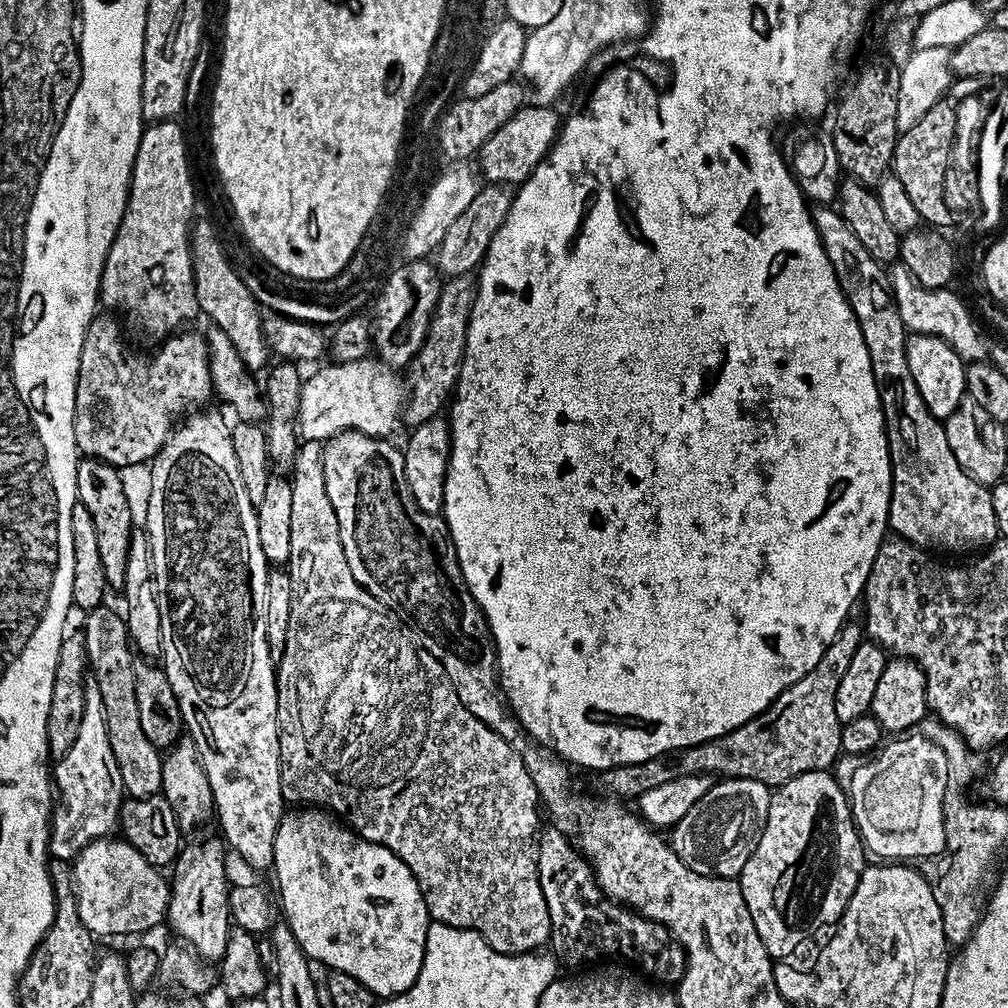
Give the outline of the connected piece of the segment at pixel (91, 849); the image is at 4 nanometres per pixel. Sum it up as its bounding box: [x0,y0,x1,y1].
[72,838,170,937]

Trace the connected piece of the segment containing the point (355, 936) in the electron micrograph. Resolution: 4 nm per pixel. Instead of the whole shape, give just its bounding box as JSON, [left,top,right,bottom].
[272,806,430,998]

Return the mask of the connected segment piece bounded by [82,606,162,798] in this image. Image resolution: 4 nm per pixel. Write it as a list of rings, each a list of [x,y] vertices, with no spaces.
[[[108,607],[94,608],[83,617],[82,631],[86,642],[90,676],[98,686],[98,694],[102,694],[106,730],[110,734],[110,750],[114,750],[114,758],[120,767],[125,793],[132,798],[155,796],[160,792],[162,782],[162,752],[152,745],[150,738],[146,738],[146,734],[142,734],[142,725],[138,718],[138,698],[134,698],[134,666],[132,665],[134,654],[128,638],[128,626],[121,613],[119,616],[114,609]]]

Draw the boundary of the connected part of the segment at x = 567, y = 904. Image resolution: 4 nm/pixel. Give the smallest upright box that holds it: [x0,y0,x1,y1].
[536,827,686,986]

